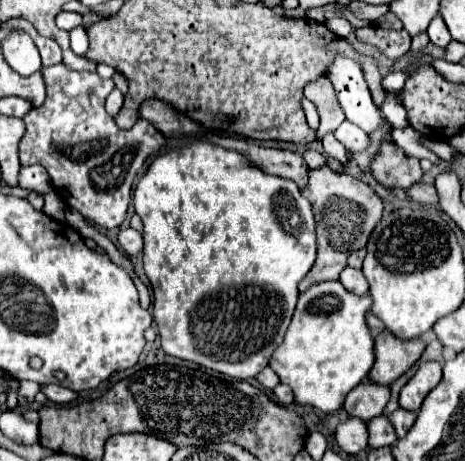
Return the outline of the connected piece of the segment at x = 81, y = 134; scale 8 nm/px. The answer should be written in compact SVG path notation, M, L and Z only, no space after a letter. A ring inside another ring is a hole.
M65 65L43 67L41 73L45 73L47 99L41 107L31 109L23 117L25 135L19 143L21 165L43 165L53 181L55 191L71 209L77 209L87 221L99 227L115 229L127 217L129 193L139 169L149 155L157 153L165 145L165 137L149 121L143 119L139 119L131 129L117 127L115 119L105 111L105 99L115 87L111 79L101 79L95 71L73 71Z

